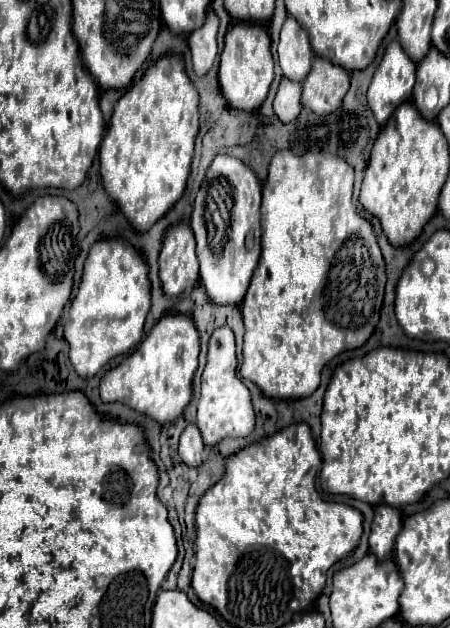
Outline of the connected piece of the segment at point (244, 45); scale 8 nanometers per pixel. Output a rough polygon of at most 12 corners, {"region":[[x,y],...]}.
{"region":[[236,23],[220,57],[230,107],[256,111],[272,85],[264,25]]}

